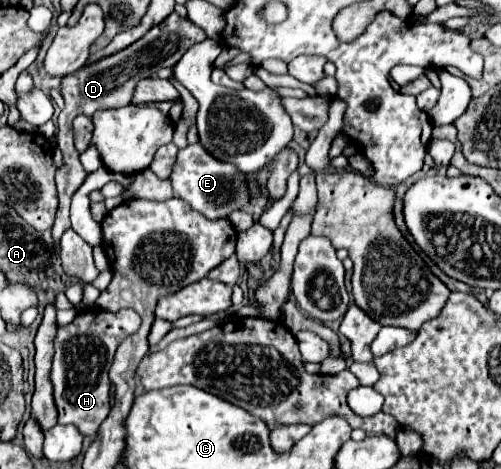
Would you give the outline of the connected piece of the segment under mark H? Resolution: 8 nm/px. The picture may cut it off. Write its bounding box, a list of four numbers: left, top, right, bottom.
[51,308,141,436]

